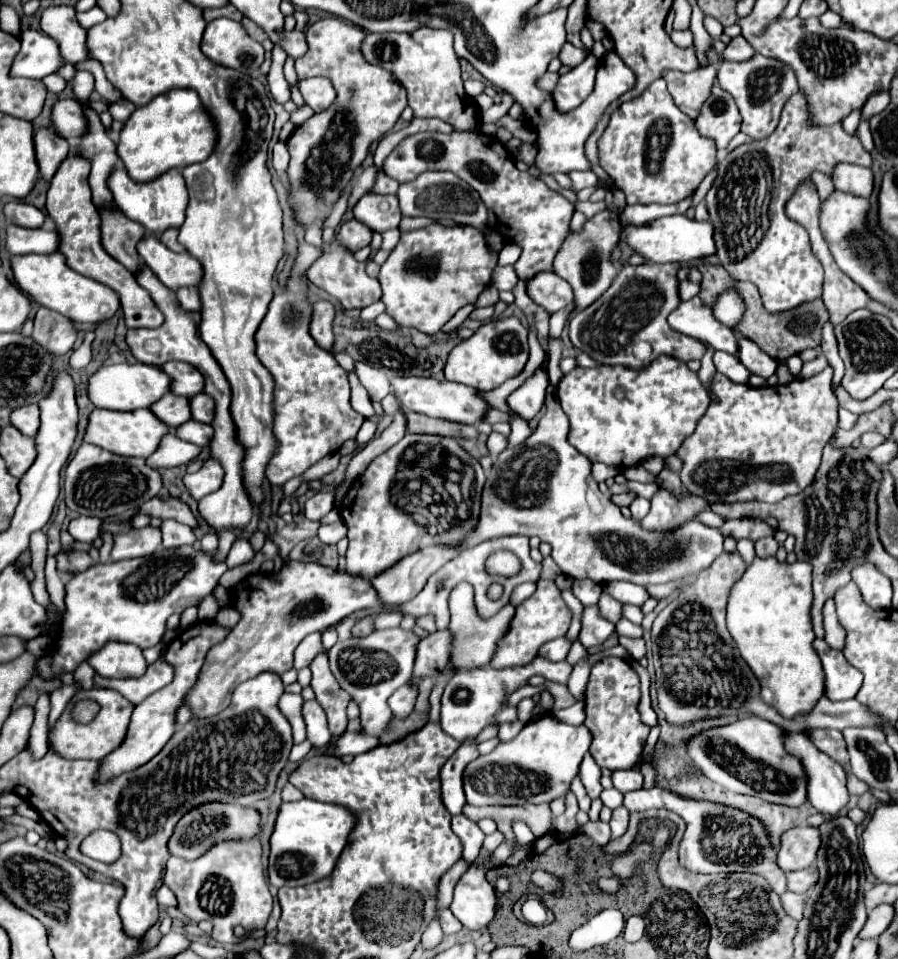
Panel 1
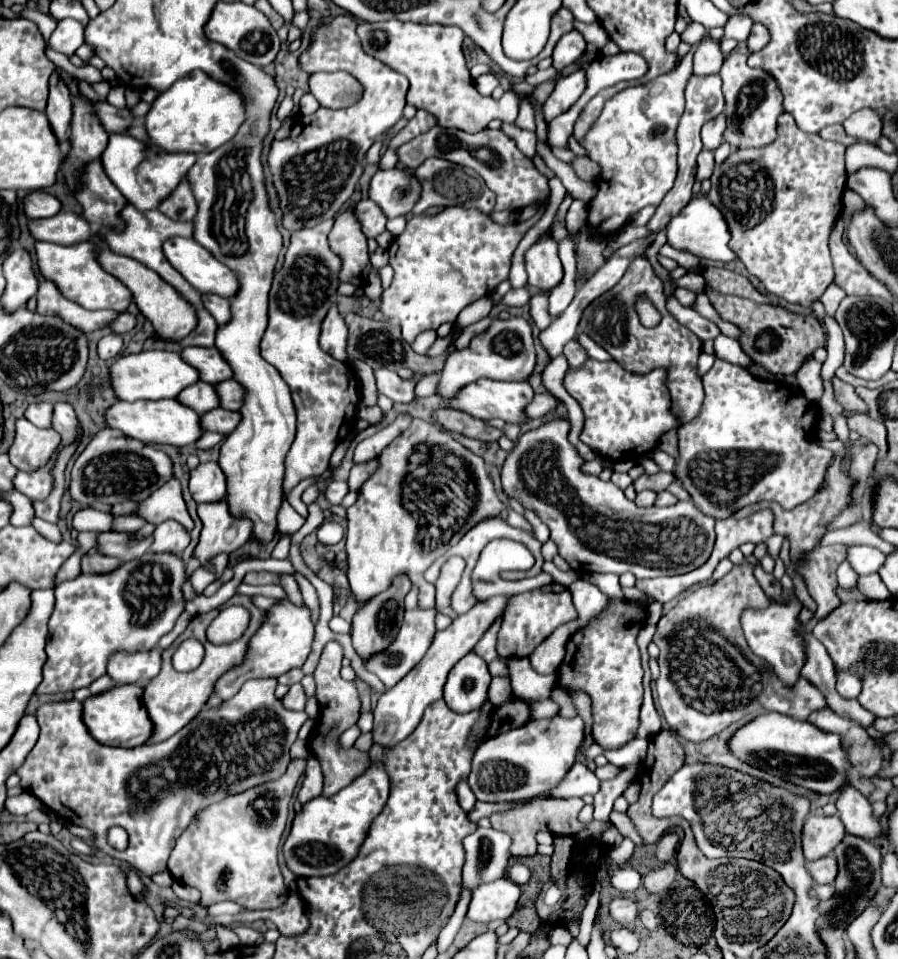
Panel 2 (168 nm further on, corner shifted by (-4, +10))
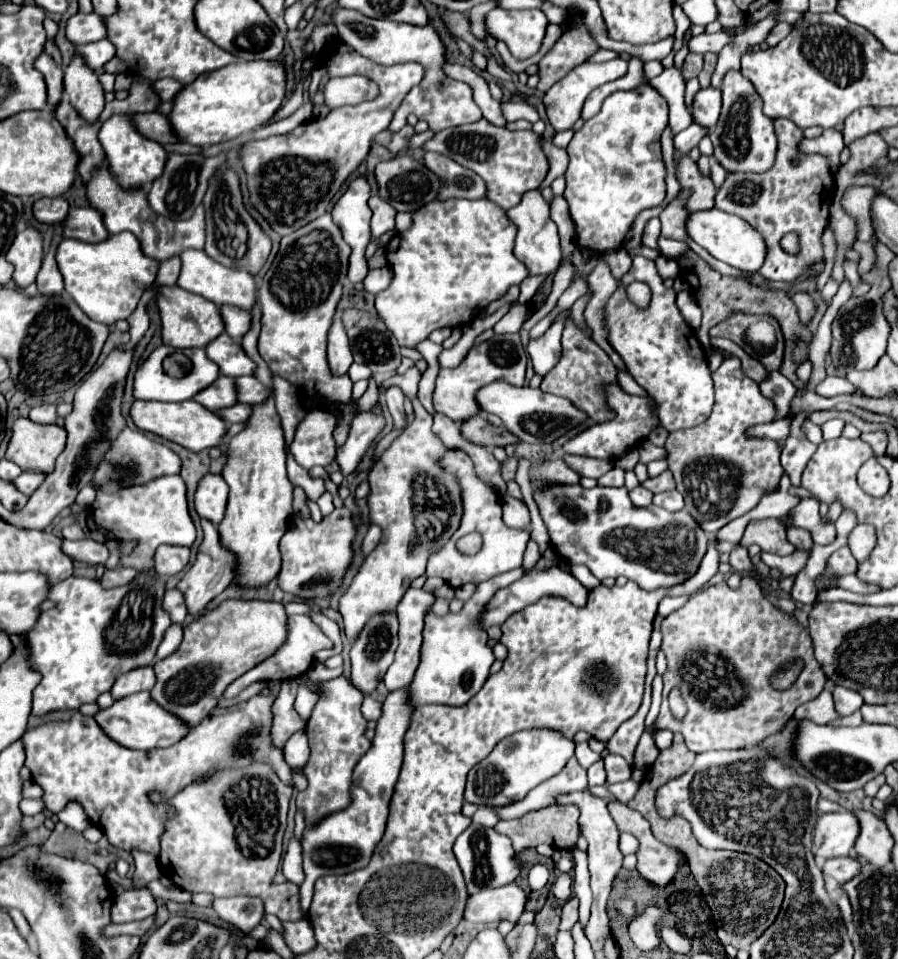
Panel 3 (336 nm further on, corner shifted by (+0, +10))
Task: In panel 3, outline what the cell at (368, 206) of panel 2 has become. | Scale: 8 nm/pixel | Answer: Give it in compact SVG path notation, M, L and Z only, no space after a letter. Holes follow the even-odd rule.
M373 195L369 199L369 207L373 211L371 237L377 239L377 237L381 237L383 233L387 233L395 227L395 209L387 201L383 201L379 195Z

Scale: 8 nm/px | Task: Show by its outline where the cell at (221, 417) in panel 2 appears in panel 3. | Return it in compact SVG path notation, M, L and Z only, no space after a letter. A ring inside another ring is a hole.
M235 403L235 405L227 407L227 409L221 409L217 415L223 417L223 421L227 421L227 423L245 423L249 419L249 415L251 415L251 405Z

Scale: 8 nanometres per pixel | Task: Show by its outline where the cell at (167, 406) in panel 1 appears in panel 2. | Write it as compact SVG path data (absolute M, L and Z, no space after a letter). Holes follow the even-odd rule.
M199 381L187 389L183 389L177 397L181 403L187 403L187 407L195 407L201 415L219 407L219 395L215 391L215 385Z

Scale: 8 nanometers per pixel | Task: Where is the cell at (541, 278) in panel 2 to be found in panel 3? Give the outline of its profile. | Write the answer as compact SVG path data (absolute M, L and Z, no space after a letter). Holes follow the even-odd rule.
M527 191L519 205L507 211L507 217L517 225L517 239L515 239L515 257L525 263L529 275L547 275L551 277L561 263L561 249L559 249L559 235L557 225L549 215L549 203L541 197L539 191Z

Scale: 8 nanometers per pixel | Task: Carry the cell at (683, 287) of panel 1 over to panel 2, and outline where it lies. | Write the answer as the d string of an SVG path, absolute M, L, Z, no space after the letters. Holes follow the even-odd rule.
M685 273L681 279L675 279L675 285L679 287L687 287L695 293L701 293L705 289L705 283L703 283L703 277L699 273Z

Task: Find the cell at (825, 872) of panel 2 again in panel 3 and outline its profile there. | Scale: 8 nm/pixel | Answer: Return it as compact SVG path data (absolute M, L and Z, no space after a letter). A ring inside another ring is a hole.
M835 857L835 859L827 859L821 871L825 877L833 877L837 883L847 883L859 873L859 863L857 859L851 857Z

